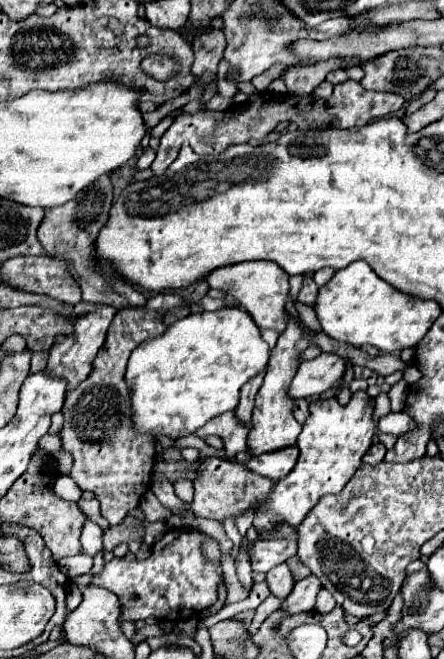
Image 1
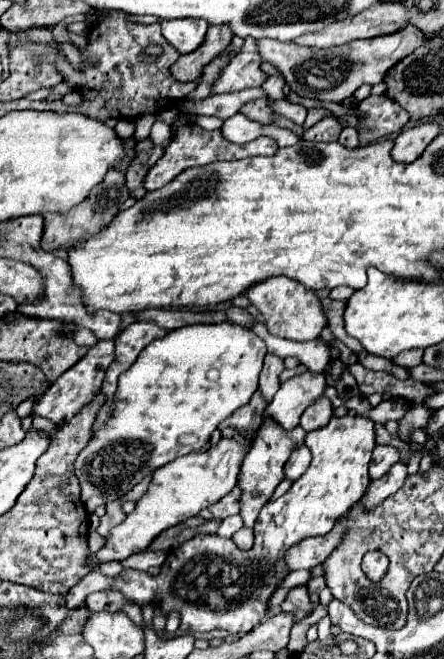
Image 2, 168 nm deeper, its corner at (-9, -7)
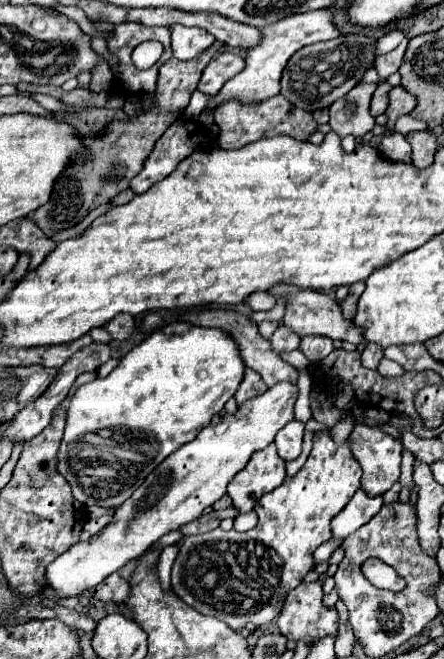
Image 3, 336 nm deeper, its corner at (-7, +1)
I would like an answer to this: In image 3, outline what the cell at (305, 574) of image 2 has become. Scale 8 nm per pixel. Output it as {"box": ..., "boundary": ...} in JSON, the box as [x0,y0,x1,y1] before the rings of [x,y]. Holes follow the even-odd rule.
{"box":[314,539,342,565],"boundary":[[[340,539],[340,541],[326,541],[324,545],[320,545],[320,547],[314,551],[314,563],[318,565],[318,563],[322,563],[322,561],[328,561],[330,553],[332,553],[340,543],[342,543],[342,539]]]}

